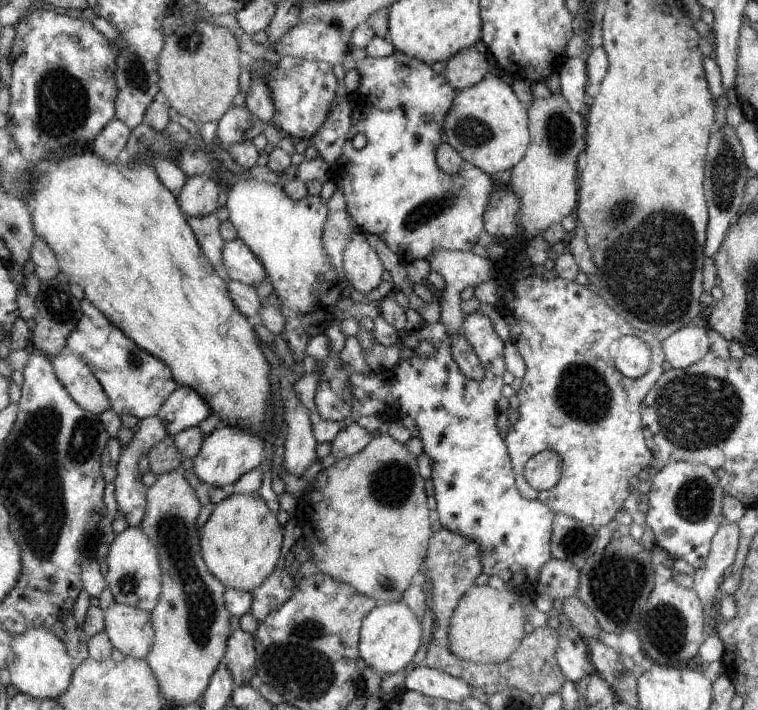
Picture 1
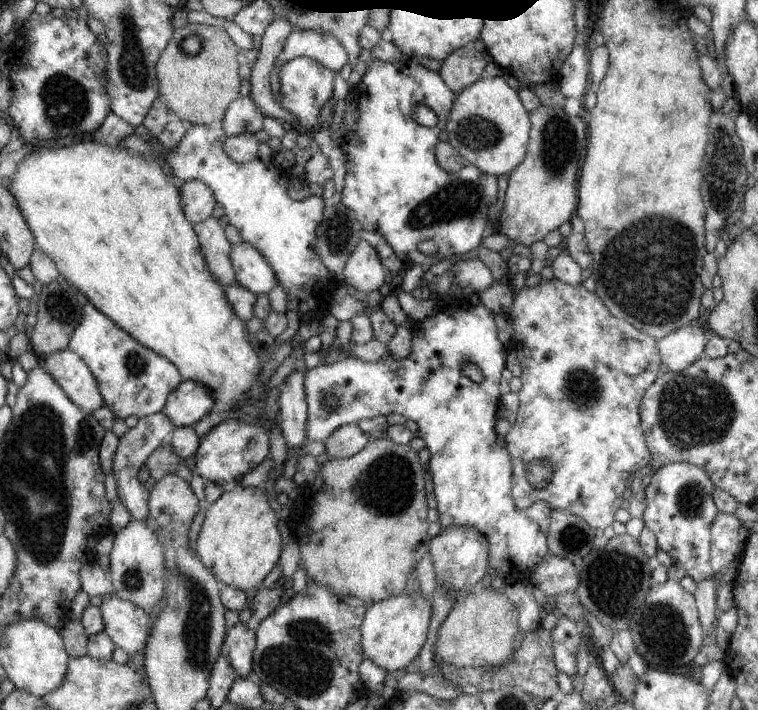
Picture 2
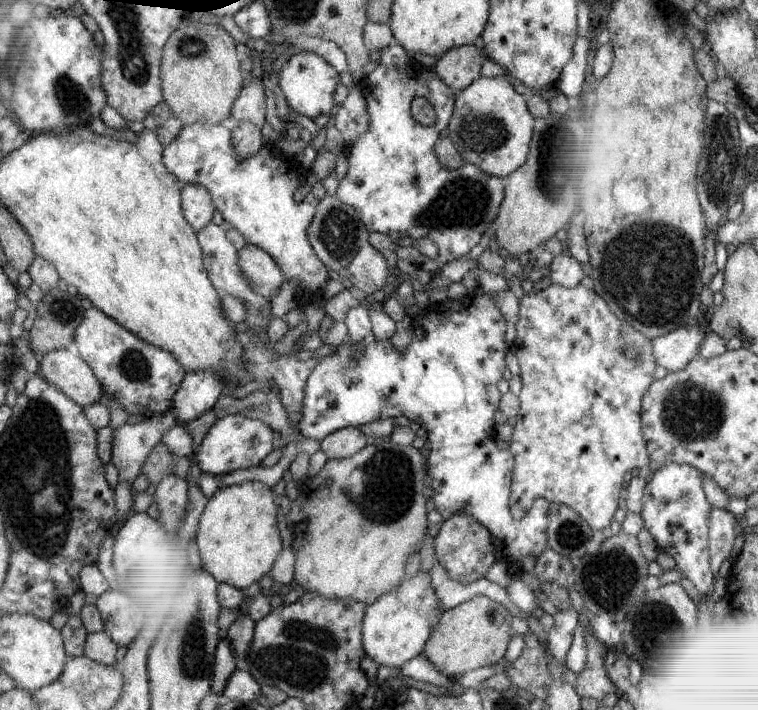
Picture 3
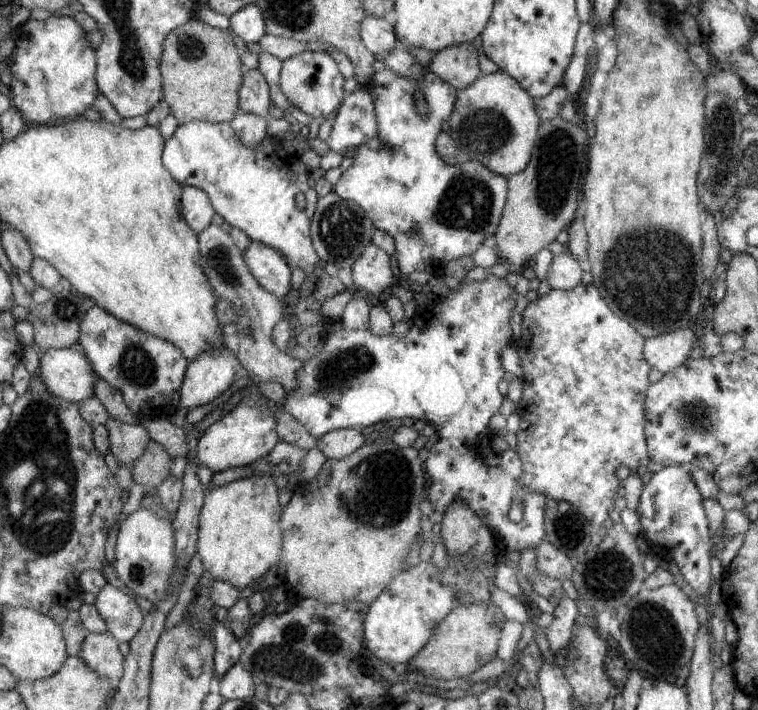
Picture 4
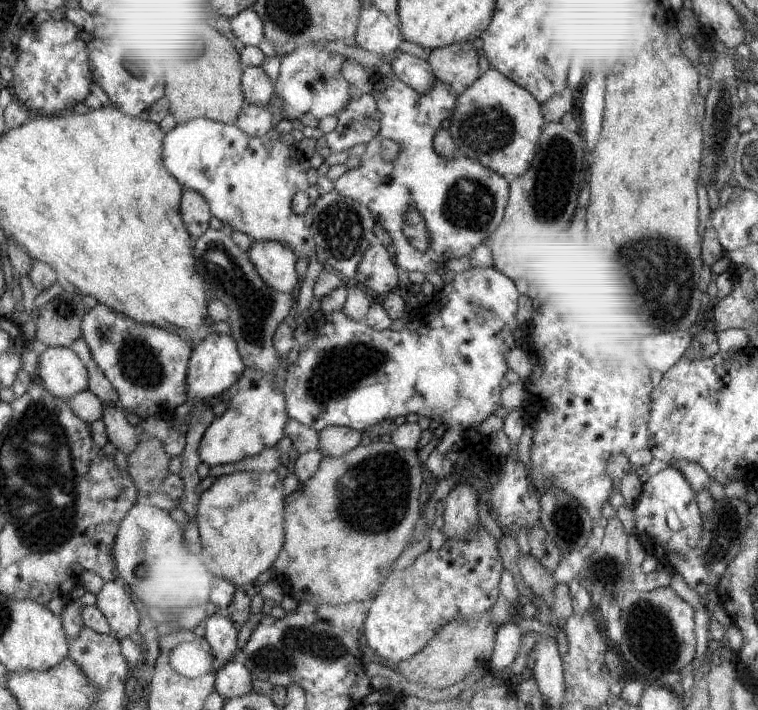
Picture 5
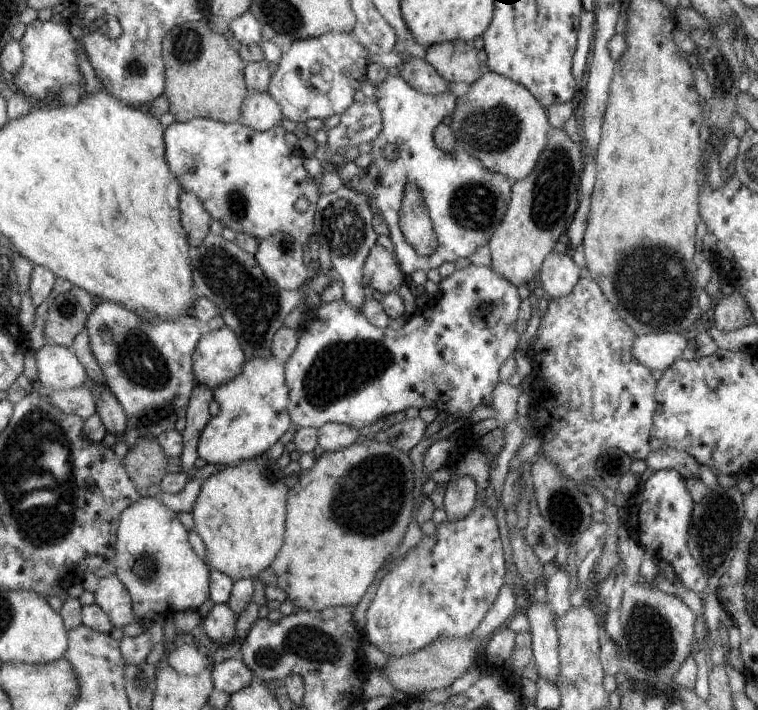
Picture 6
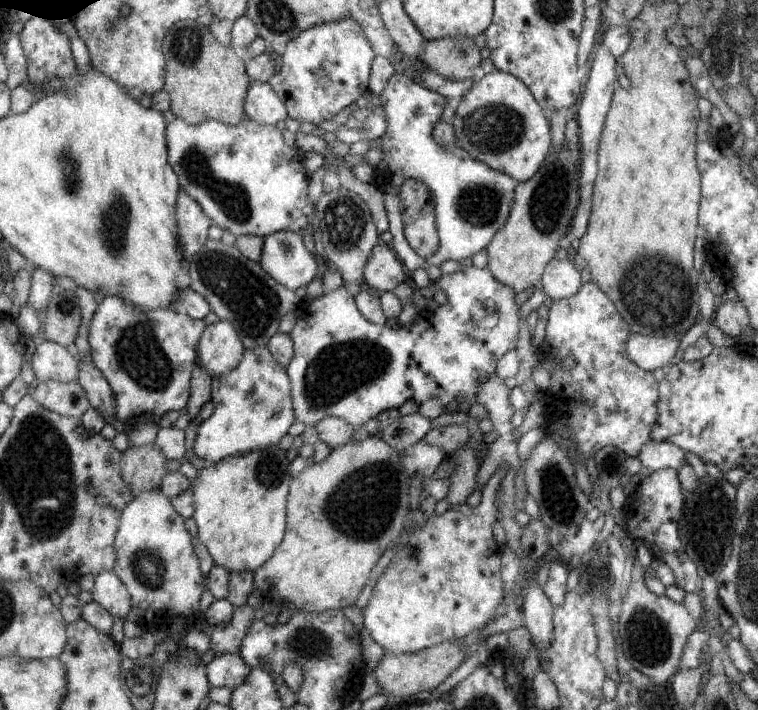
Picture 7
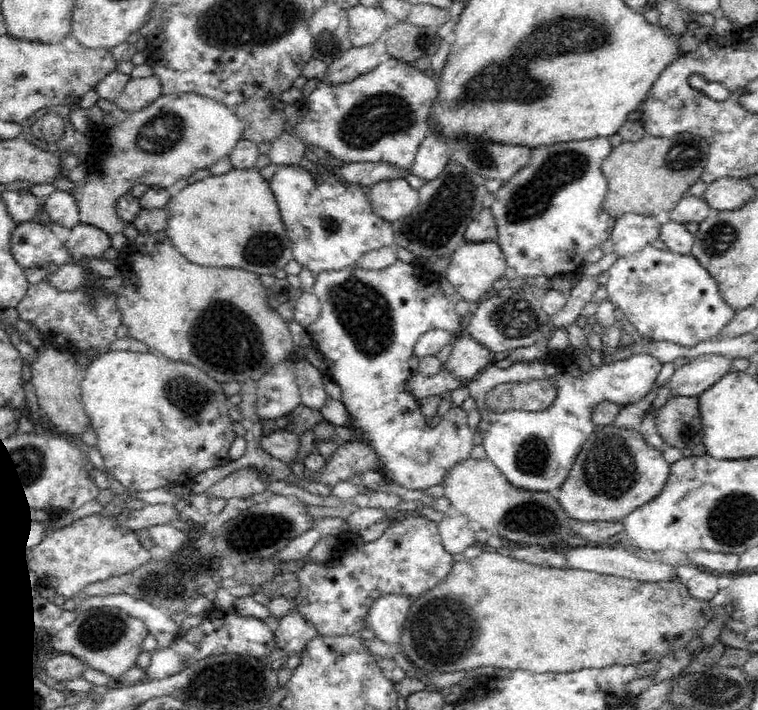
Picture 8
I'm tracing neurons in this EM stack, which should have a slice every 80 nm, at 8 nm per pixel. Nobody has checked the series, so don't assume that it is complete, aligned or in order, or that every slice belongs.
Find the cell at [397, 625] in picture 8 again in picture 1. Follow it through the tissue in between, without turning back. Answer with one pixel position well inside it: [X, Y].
[689, 345]

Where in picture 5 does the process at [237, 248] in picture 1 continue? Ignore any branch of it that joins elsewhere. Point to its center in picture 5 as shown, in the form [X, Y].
[277, 263]

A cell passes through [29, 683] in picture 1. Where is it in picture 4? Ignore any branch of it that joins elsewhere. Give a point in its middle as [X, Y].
[32, 646]

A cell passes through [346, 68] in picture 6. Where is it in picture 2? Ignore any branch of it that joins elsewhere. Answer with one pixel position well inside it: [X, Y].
[306, 86]

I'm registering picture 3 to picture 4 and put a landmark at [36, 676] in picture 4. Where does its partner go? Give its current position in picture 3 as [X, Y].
[36, 676]

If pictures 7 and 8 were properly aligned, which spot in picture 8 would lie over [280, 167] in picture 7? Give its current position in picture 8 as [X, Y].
[564, 251]

